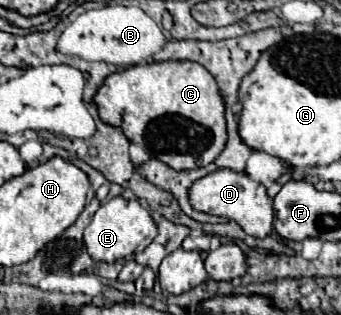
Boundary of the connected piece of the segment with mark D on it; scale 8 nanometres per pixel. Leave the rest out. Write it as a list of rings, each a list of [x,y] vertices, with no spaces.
[[[219,168],[217,172],[209,172],[209,176],[195,180],[193,188],[189,188],[189,202],[199,212],[235,220],[249,236],[265,238],[273,230],[273,200],[267,196],[265,186],[229,168]]]

